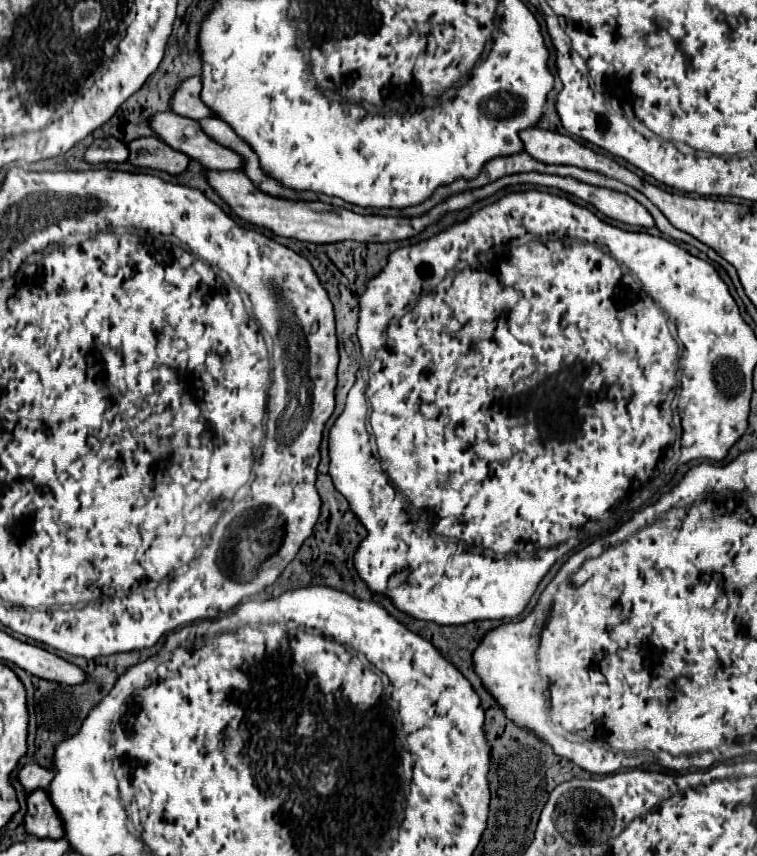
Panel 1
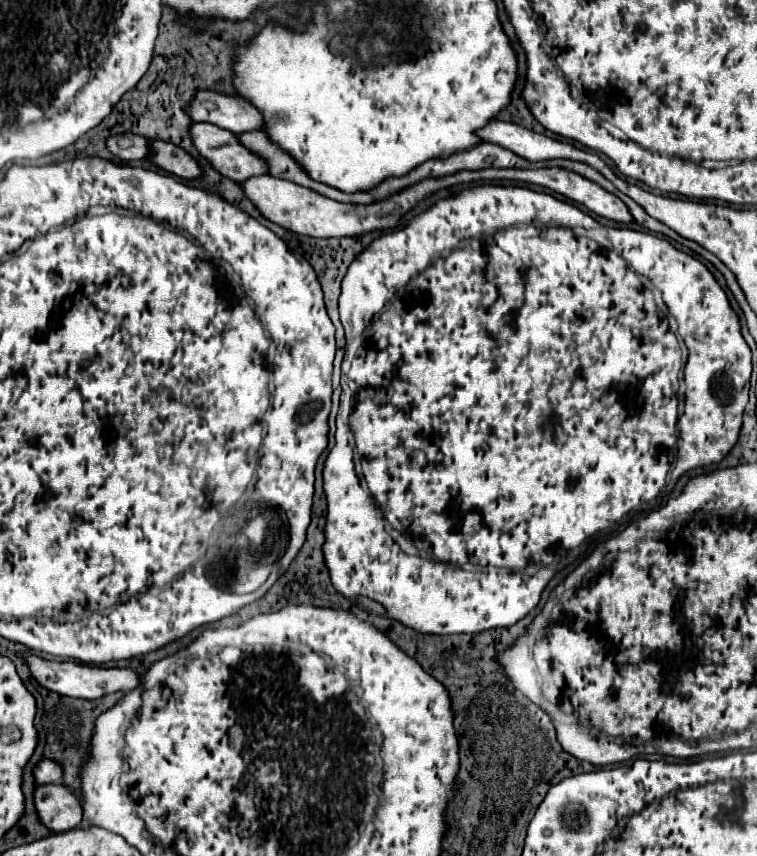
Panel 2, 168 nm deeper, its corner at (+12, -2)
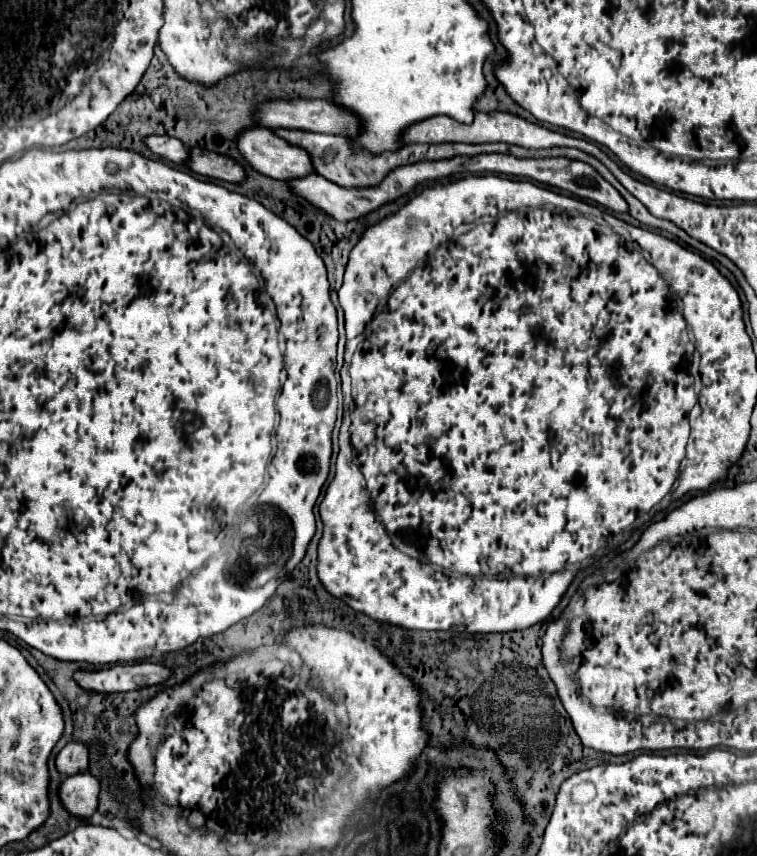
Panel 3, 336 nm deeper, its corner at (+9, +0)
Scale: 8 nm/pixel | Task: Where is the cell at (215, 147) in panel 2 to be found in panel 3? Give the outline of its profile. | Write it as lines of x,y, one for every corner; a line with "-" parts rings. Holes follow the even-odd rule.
270,128
244,132
240,152
258,172
270,178
296,180
314,172
310,154
304,148
282,140

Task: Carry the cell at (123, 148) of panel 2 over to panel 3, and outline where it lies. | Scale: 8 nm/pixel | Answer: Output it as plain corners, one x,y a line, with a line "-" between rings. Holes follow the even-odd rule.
148,136
144,142
146,142
146,146
154,154
158,154
158,156
170,160
170,162
184,164
190,158
190,148
184,142
180,142
178,138
170,138
170,136

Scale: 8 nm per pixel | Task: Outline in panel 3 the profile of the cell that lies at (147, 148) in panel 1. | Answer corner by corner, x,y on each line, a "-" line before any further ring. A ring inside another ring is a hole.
192,148
192,156
188,160
188,166
208,178
224,180
224,182
244,182
246,180
246,170
232,160
230,156
218,154
218,152
208,152
204,148

